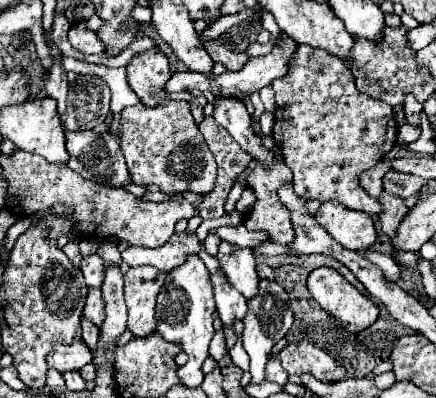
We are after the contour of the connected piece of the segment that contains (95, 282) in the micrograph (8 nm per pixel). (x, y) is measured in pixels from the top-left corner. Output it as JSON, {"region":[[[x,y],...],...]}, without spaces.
{"region":[[[91,254],[81,260],[81,272],[85,276],[85,282],[89,288],[101,288],[103,286],[103,276],[105,276],[105,266],[103,260],[97,254]]]}

